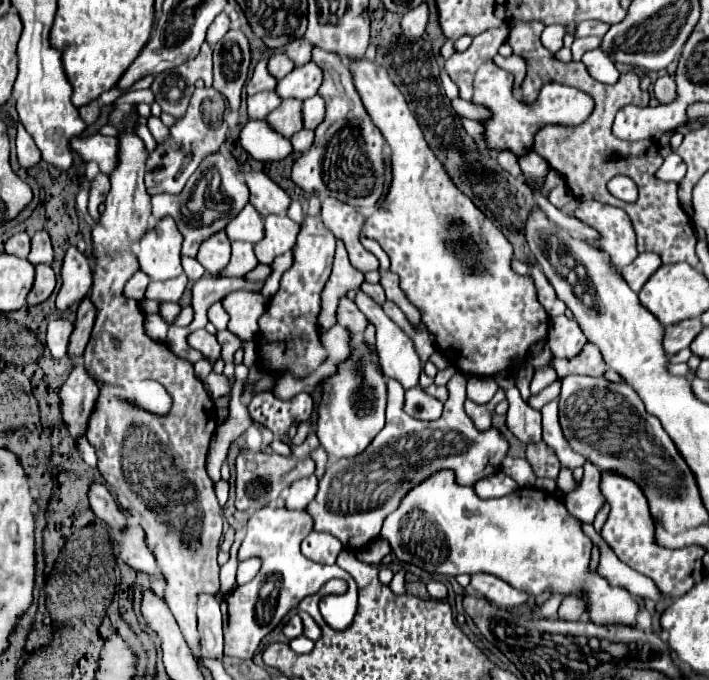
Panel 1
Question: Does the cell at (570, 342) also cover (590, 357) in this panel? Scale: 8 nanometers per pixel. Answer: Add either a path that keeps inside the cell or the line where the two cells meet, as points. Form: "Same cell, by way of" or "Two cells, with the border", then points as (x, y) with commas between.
Two cells, with the border (553, 356), (568, 359), (575, 358), (575, 356), (579, 355), (579, 352), (583, 350), (583, 346), (587, 343), (587, 341)

